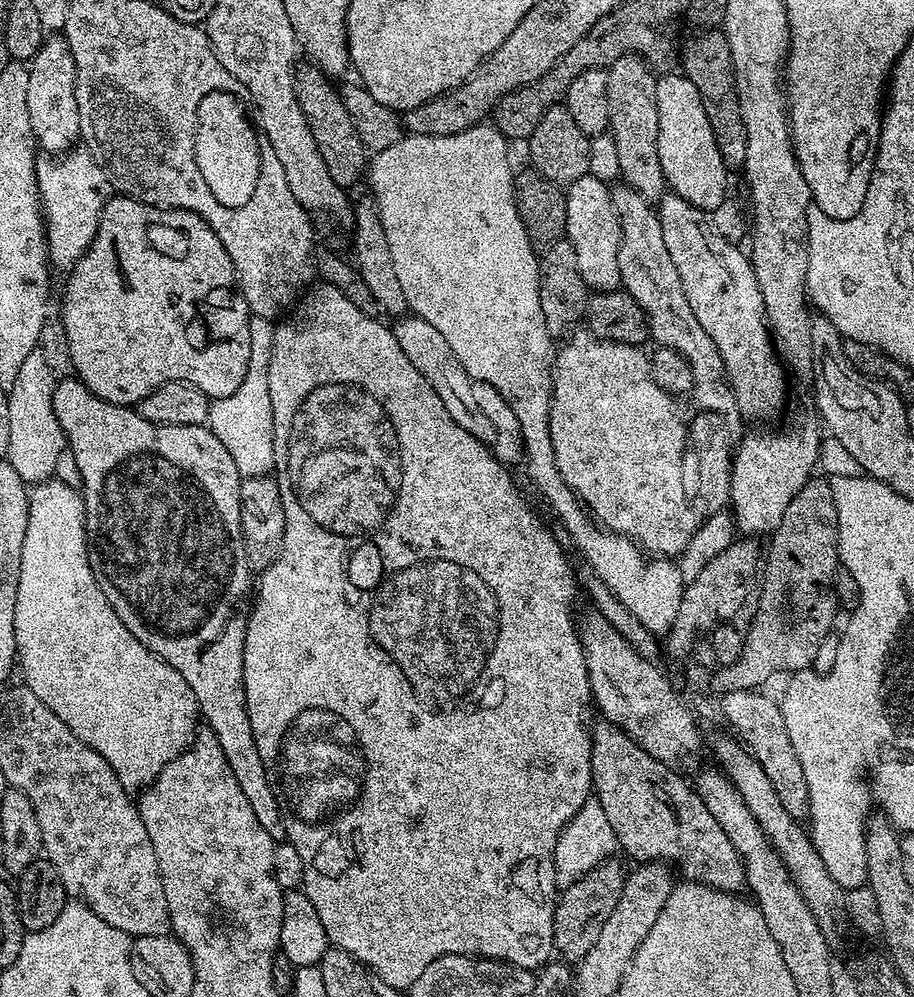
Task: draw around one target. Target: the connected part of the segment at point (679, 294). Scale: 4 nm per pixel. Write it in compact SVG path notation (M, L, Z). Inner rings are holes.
M619 187L612 188L612 200L616 203L616 213L620 219L618 268L623 291L628 292L630 298L634 298L634 302L638 302L638 306L642 306L642 310L648 319L649 337L653 341L656 339L655 343L659 347L678 350L678 354L682 354L682 358L686 358L692 375L690 396L691 399L696 399L697 405L695 407L702 412L718 414L718 418L722 420L727 428L730 430L735 429L735 424L741 423L742 417L736 405L734 390L730 386L728 375L724 369L722 354L718 350L718 346L714 346L710 334L706 334L706 330L702 330L698 318L694 318L694 310L690 310L690 302L686 302L686 290L682 286L682 278L678 278L678 269L675 268L674 262L670 259L670 250L666 250L666 241L662 239L662 226L660 225L657 209L653 207L649 200L642 198L642 194L635 192L633 188Z

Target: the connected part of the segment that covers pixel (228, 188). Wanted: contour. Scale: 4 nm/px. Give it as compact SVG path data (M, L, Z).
M231 91L208 92L198 106L195 130L195 160L199 175L224 206L237 209L250 202L261 173L261 139L251 117Z

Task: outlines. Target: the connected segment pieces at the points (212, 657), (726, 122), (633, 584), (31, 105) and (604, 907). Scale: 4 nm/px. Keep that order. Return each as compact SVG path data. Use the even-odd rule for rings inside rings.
M79 378L61 379L53 392L54 414L64 431L67 447L72 452L72 460L76 463L76 472L80 475L79 487L84 497L84 528L88 531L88 561L94 570L94 578L98 586L102 586L102 594L106 594L106 602L114 606L114 614L126 622L126 630L142 642L142 646L150 649L158 658L162 658L182 678L186 678L186 686L194 690L194 698L199 715L206 723L207 731L218 738L222 746L222 754L226 754L226 762L230 762L230 770L234 770L234 778L238 778L238 786L242 786L242 794L250 801L254 810L254 818L258 818L258 826L270 834L277 842L287 841L284 815L280 812L280 803L276 797L276 789L272 787L270 778L266 778L266 766L262 766L262 758L258 754L258 746L254 742L254 730L250 730L250 716L246 710L246 694L244 693L244 643L246 642L246 626L250 611L250 589L254 584L254 573L248 566L248 555L244 549L242 534L242 518L240 517L240 481L242 479L238 466L234 466L234 458L226 451L226 446L218 442L212 429L199 424L198 426L170 426L155 424L140 416L135 407L123 404L111 404L98 398L85 388Z
M708 30L700 34L696 45L685 56L683 53L682 74L687 80L694 82L702 98L702 106L706 110L706 118L710 118L710 126L714 130L724 165L730 170L743 169L746 158L746 125L742 122L742 106L738 106L738 86L730 42L724 37L723 31Z
M481 122L474 125L473 128L467 128L458 134L450 134L449 136L414 136L408 134L401 138L394 146L375 153L375 155L371 157L370 163L366 168L366 184L368 180L369 186L372 187L370 196L371 199L375 201L377 212L381 218L382 228L386 232L386 239L390 246L391 261L394 262L395 276L398 278L399 285L402 286L402 291L409 309L411 309L415 315L421 316L426 322L430 322L430 326L435 326L442 334L442 338L446 338L450 350L454 350L454 354L458 354L458 362L462 362L466 374L470 374L474 379L494 386L494 390L498 390L498 394L502 394L502 398L506 398L506 402L514 410L514 414L520 423L522 438L524 439L523 463L525 465L528 464L528 476L532 479L533 486L544 495L545 500L549 506L552 507L557 518L564 523L564 528L568 531L573 542L576 543L577 550L588 559L587 567L595 572L598 578L602 578L602 582L606 582L606 586L610 586L610 590L625 604L630 610L630 614L634 614L651 632L664 634L671 628L674 618L678 614L678 606L684 597L685 583L680 573L679 563L672 558L649 558L642 551L640 545L629 540L628 537L619 536L617 532L609 532L601 528L600 525L588 515L588 509L585 508L584 505L581 504L580 499L573 494L570 490L570 486L566 486L566 482L562 482L562 474L558 474L558 466L554 462L554 450L550 442L554 337L546 330L546 318L542 318L542 302L538 298L540 261L538 259L537 249L530 242L530 238L526 234L526 226L518 214L514 167L512 168L511 162L508 161L508 147L510 147L509 141L497 128L491 123Z
M56 34L45 39L38 54L28 64L30 82L26 89L26 106L30 110L30 126L36 136L37 145L48 154L64 154L73 147L72 143L80 140L80 115L78 114L78 98L76 97L76 67L74 54L70 54L70 46L63 35Z
M609 858L594 870L587 872L585 876L580 876L578 882L574 882L557 895L552 923L554 926L552 947L561 961L579 962L586 954L590 954L594 942L598 942L598 934L602 934L606 918L610 918L614 906L618 906L625 875L626 868L623 868L616 858Z

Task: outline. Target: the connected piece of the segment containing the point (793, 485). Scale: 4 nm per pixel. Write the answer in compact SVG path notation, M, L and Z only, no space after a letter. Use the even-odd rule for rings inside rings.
M811 411L800 412L788 425L785 426L781 432L776 432L773 436L748 436L740 445L736 448L736 457L732 460L732 476L730 472L730 483L726 488L726 496L730 501L732 499L732 505L730 505L730 511L734 517L734 524L737 529L740 528L745 537L748 538L760 538L760 535L770 534L778 526L778 522L782 522L782 514L786 514L786 506L790 506L790 501L793 500L794 494L798 494L798 490L802 490L802 486L806 486L806 482L813 479L814 473L812 472L816 468L816 459L820 456L820 432L822 433L822 424L819 419Z

